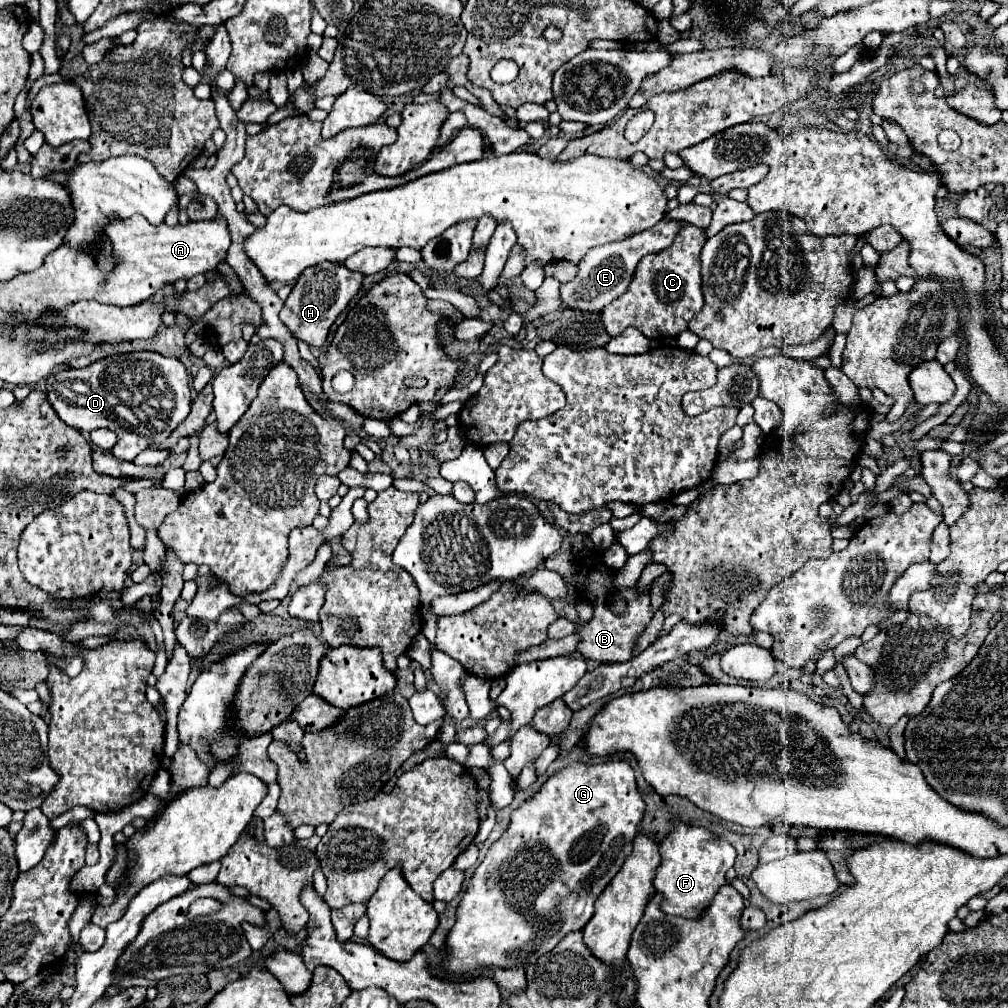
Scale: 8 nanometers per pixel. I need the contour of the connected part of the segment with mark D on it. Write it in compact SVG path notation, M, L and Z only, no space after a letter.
M154 351L118 353L84 369L52 373L46 379L46 397L58 417L78 431L100 427L116 431L118 443L112 453L124 461L132 461L140 451L166 441L190 413L186 367L176 357L164 357Z

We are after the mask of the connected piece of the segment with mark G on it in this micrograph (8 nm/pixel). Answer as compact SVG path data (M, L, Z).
M606 761L600 765L582 765L582 763L572 763L566 769L562 769L560 773L552 775L542 787L540 791L530 797L528 801L524 801L514 813L512 813L512 821L510 827L504 831L504 835L488 849L484 861L480 863L480 867L476 869L474 877L470 879L468 891L464 893L462 901L458 903L456 909L456 923L452 927L452 931L448 933L448 941L446 941L446 951L448 957L444 959L444 967L452 973L470 973L480 965L490 965L490 967L526 967L530 963L536 963L538 957L542 957L544 953L552 951L568 933L572 931L582 931L584 925L590 921L592 913L594 913L594 901L598 899L598 895L602 893L602 889L606 889L606 885L614 879L614 875L618 873L618 869L622 867L624 859L630 855L632 851L632 841L638 833L638 825L642 821L644 815L644 801L640 799L640 793L636 789L636 777L634 777L634 769L630 767L628 761Z

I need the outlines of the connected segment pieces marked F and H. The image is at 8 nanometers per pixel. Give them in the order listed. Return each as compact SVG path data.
M678 823L676 829L660 843L660 857L660 865L656 867L656 875L652 879L654 895L662 895L660 911L686 919L698 919L710 907L718 889L726 885L724 875L734 865L736 849L704 827Z
M322 263L318 267L308 267L294 285L290 297L284 303L284 309L280 311L282 323L290 329L290 333L304 341L310 347L320 349L326 343L328 331L340 311L350 303L350 299L360 291L362 287L362 275L352 273L350 269L334 263Z

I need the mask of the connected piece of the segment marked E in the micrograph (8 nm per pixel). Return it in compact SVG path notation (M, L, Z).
M662 219L662 223L642 231L642 235L634 235L622 243L608 243L602 247L594 247L594 251L588 251L582 263L578 263L578 275L574 281L562 285L560 295L562 301L568 307L578 307L582 311L602 311L608 303L618 299L622 293L626 293L626 287L630 285L634 271L644 255L664 251L666 247L672 245L674 237L680 233L682 227L686 227L686 221L676 221L676 219Z

